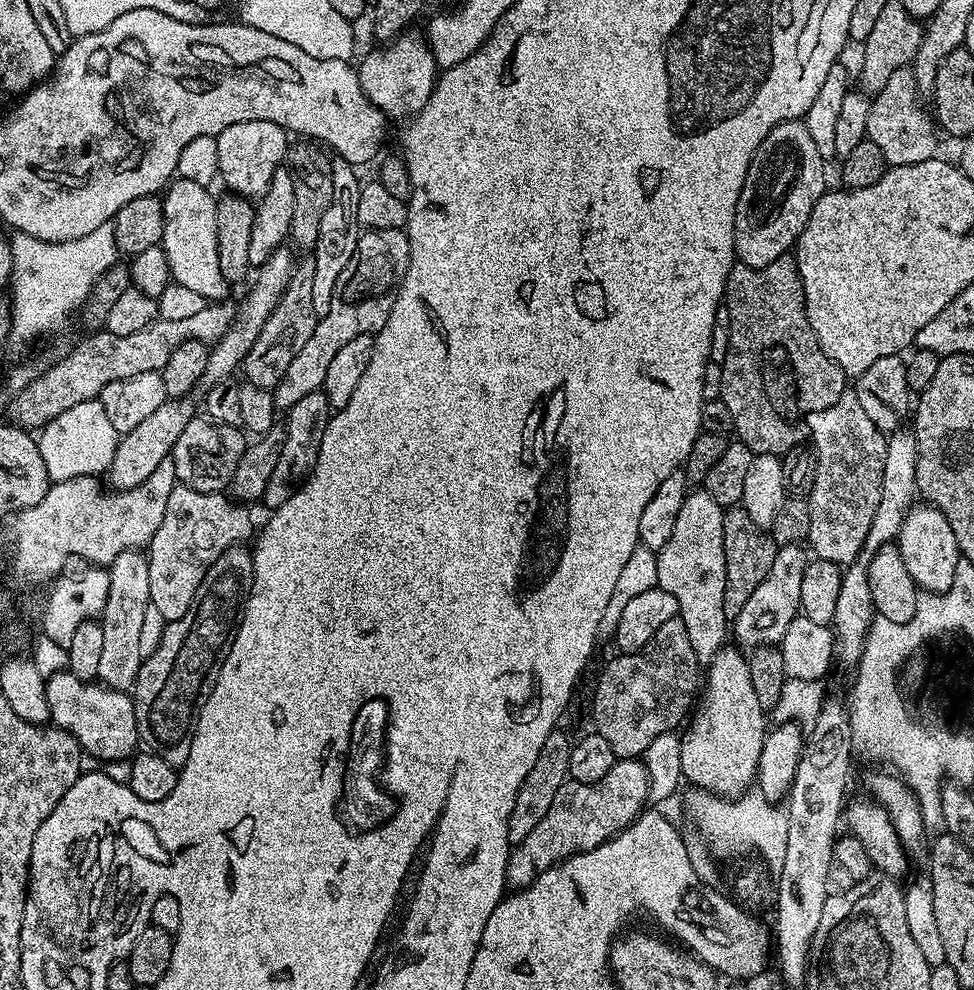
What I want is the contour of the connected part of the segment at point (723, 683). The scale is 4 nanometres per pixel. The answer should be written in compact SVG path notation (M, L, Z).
M724 645L707 665L701 692L685 727L687 730L685 733L683 731L680 736L684 780L700 787L697 789L722 798L742 796L753 785L757 777L763 742L768 733L766 722L768 723L766 710L755 696L745 653L735 645Z

